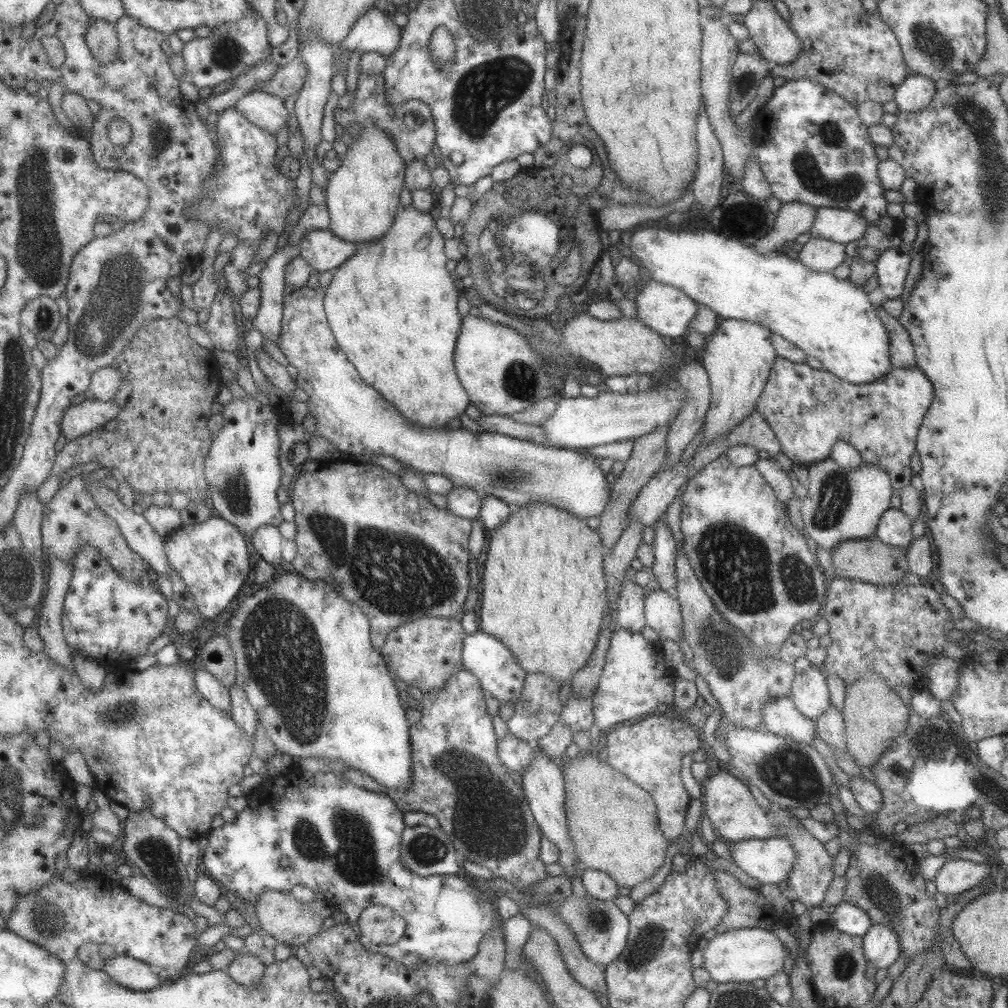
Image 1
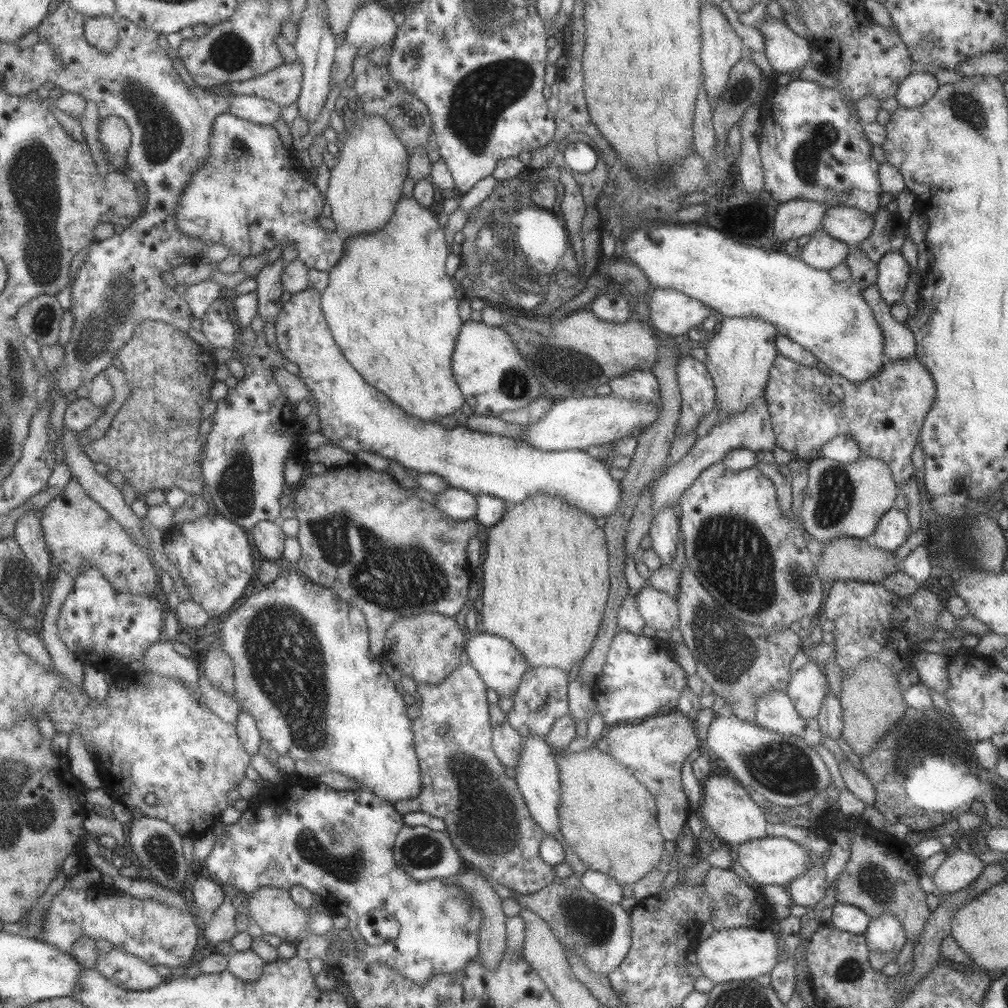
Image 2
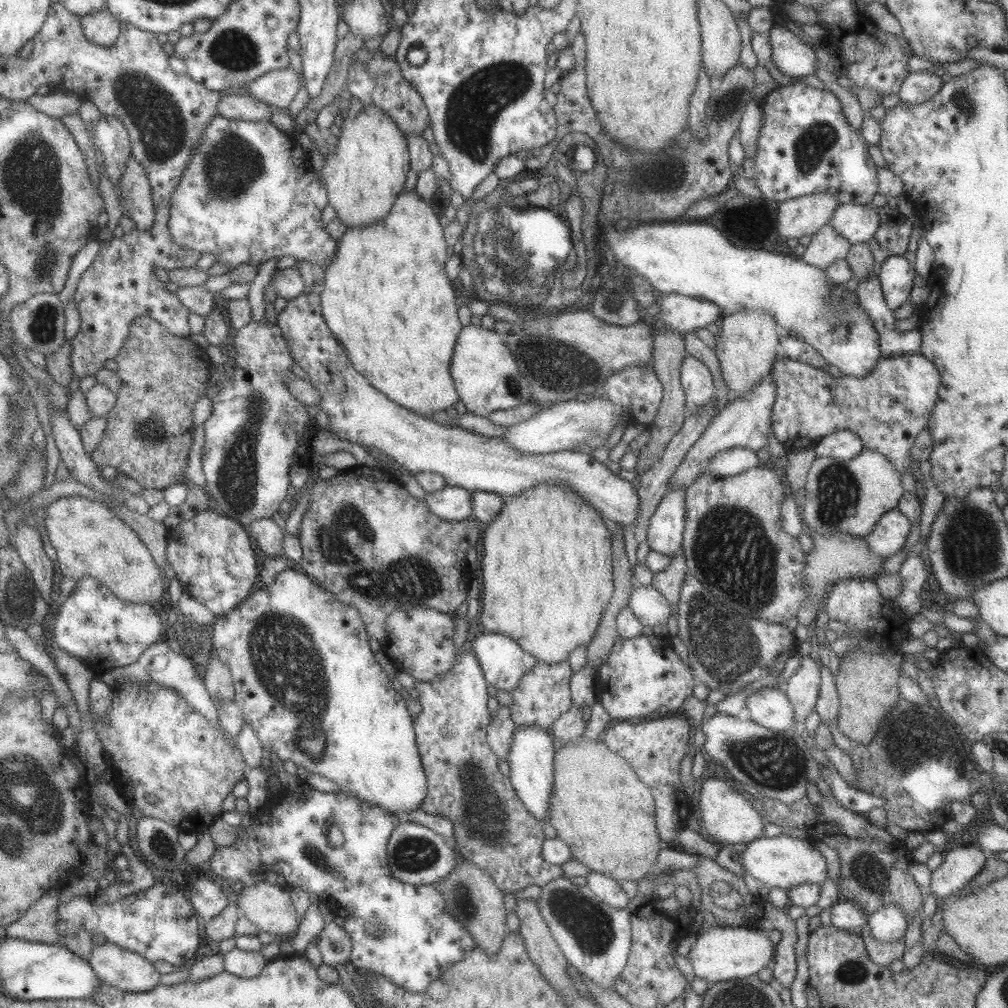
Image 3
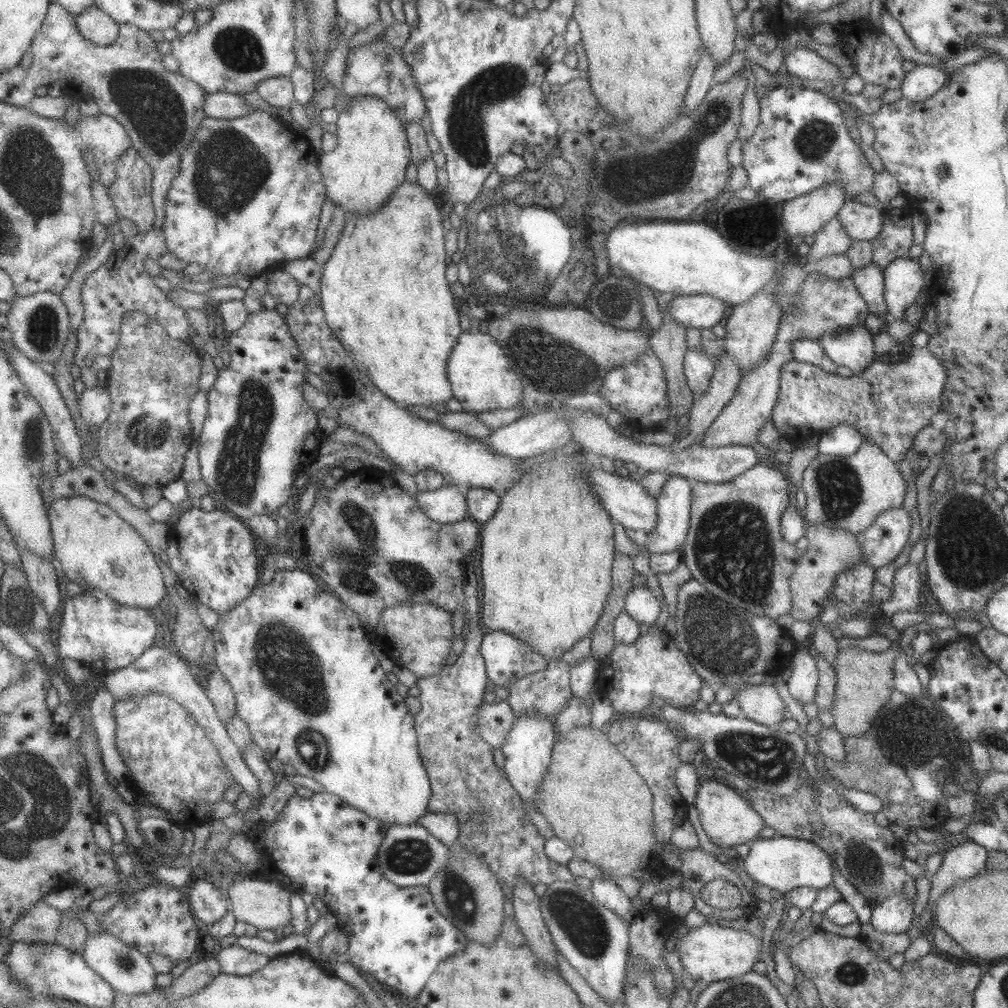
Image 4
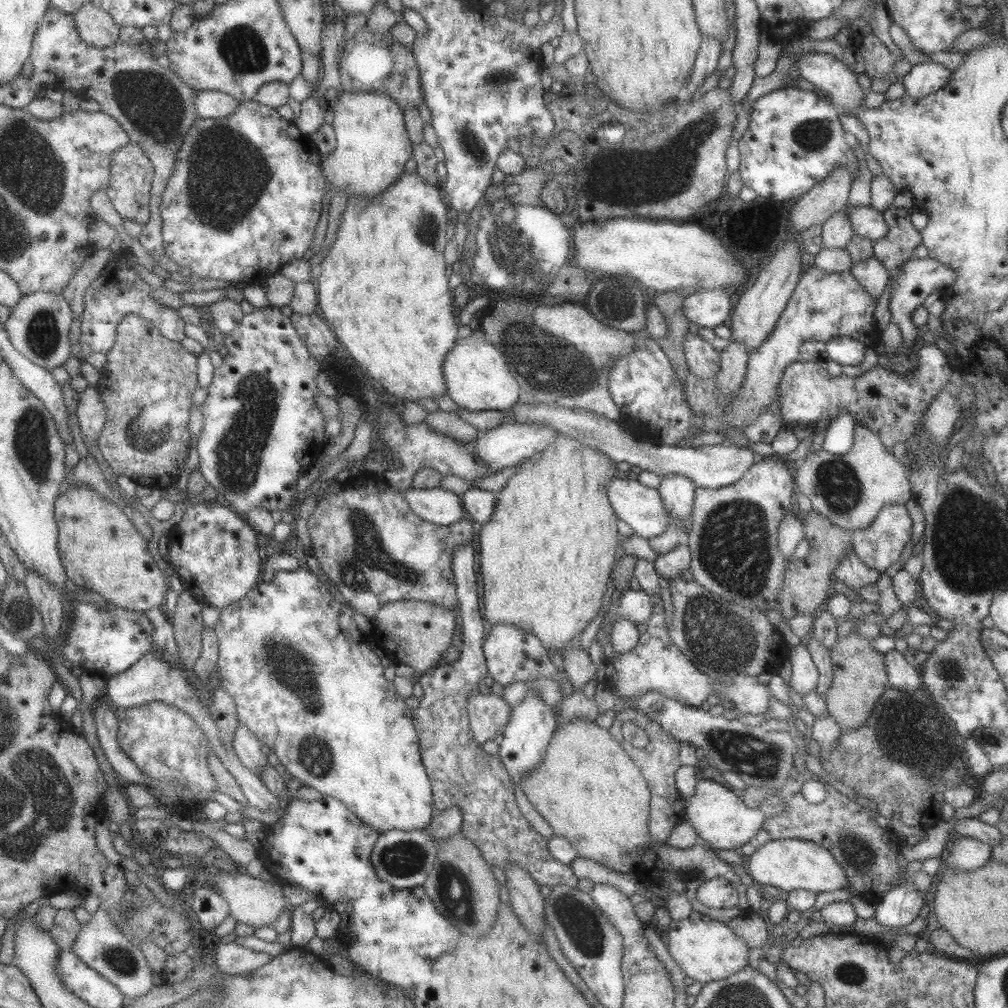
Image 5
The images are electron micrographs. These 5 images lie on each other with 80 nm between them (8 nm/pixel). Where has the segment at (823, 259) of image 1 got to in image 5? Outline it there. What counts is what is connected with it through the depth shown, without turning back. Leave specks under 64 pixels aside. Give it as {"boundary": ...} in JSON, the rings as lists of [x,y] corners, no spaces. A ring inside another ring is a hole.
{"boundary":[[[843,207],[823,222],[818,241],[822,249],[845,249],[853,234],[851,221]]]}

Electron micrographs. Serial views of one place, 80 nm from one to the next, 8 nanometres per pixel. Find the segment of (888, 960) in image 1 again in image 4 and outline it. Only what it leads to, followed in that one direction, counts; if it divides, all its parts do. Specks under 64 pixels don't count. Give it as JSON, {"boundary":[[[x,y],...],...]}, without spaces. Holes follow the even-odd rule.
{"boundary":[[[892,894],[872,907],[871,926],[884,936],[906,932],[913,918],[914,901],[915,899],[907,898],[902,894]]]}

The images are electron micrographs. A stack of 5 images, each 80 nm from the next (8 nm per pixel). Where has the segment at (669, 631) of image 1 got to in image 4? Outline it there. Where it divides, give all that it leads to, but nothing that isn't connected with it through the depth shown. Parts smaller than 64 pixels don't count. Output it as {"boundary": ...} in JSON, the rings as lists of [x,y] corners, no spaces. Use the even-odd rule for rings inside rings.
{"boundary":[[[635,587],[625,595],[624,610],[639,624],[652,626],[661,608],[658,598],[647,587]]]}

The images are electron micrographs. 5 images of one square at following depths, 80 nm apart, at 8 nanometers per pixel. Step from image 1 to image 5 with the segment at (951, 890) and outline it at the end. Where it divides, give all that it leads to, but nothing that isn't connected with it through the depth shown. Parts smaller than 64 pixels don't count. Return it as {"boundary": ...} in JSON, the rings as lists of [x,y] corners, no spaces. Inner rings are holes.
{"boundary":[[[953,837],[951,851],[945,858],[944,865],[948,870],[971,872],[990,860],[992,847],[973,838]]]}

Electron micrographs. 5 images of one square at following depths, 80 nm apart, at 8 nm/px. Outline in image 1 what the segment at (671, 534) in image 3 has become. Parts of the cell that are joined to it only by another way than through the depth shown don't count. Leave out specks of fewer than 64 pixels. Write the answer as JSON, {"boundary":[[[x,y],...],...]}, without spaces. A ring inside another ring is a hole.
{"boundary":[[[664,516],[653,524],[654,539],[650,545],[653,549],[654,559],[646,572],[654,576],[659,589],[671,594],[671,590],[676,588],[674,565],[676,548],[673,535],[663,518]]]}

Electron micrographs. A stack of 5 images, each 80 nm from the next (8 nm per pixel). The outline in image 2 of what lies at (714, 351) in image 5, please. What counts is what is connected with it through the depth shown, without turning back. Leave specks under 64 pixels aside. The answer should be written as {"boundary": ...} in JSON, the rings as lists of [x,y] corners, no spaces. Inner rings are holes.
{"boundary":[[[683,355],[676,364],[681,402],[674,438],[694,430],[698,422],[709,414],[714,405],[715,391],[705,365],[689,355]]]}

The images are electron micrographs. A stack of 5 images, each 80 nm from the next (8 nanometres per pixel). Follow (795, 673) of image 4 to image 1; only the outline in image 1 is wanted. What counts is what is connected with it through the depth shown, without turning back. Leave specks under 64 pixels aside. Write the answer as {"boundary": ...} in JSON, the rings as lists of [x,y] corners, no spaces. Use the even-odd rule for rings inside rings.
{"boundary":[[[809,666],[808,670],[795,674],[789,698],[805,718],[816,720],[829,708],[829,694],[824,673],[819,667]]]}

